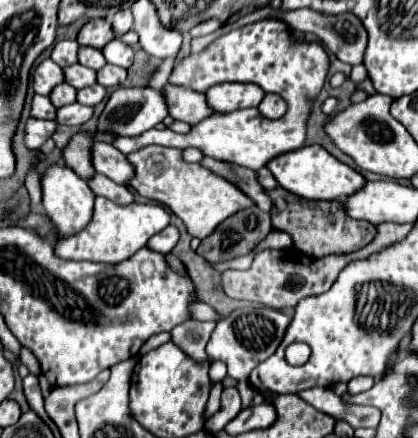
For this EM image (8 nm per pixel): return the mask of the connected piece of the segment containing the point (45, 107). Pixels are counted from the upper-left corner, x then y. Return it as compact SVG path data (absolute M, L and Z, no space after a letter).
M34 94L30 116L32 116L32 118L42 118L42 120L56 120L56 108L54 108L52 102L48 100L48 96L38 96L38 94Z

